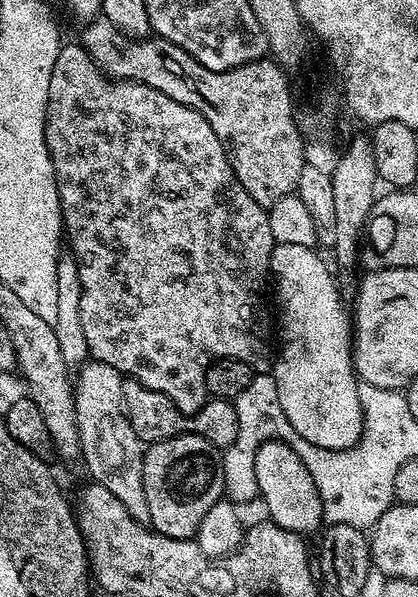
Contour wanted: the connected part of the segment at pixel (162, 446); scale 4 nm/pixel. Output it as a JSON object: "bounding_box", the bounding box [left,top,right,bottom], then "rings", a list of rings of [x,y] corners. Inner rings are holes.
{"bounding_box":[144,434,225,539],"rings":[[[196,434],[151,443],[144,452],[144,487],[151,529],[171,538],[195,539],[206,512],[225,497],[221,455]]]}

